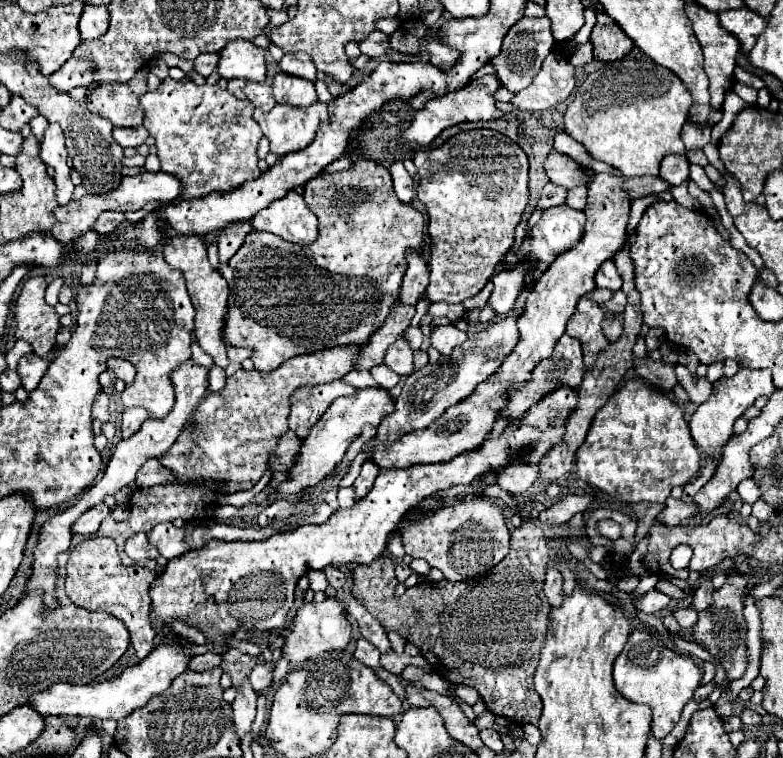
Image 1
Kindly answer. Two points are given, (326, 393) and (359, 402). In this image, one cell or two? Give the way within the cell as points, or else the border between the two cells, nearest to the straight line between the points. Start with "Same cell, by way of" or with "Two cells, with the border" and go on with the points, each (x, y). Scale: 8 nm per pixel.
Two cells, with the border (304, 439), (309, 435), (313, 426), (321, 419), (321, 416), (327, 411), (327, 408), (333, 403), (335, 398), (353, 395), (356, 389)

